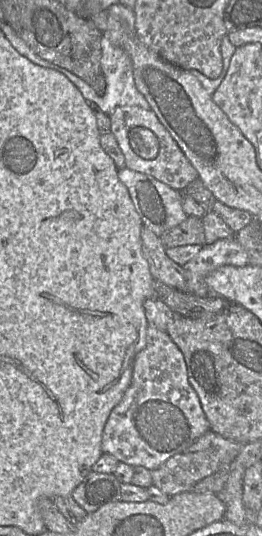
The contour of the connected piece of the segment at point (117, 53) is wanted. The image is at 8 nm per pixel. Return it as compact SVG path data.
M104 36L102 38L101 45L101 70L106 80L106 92L103 96L97 95L97 93L88 83L69 70L54 63L53 66L50 66L50 69L64 74L78 88L86 101L92 101L96 103L108 116L110 116L119 106L139 106L143 109L150 109L148 101L136 87L133 74L133 64L127 51L120 46L114 45L108 38Z

